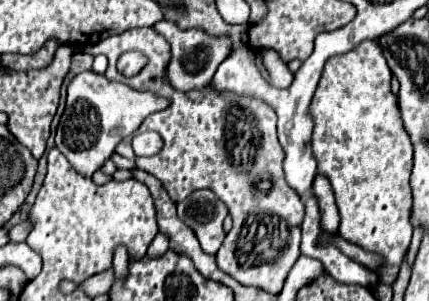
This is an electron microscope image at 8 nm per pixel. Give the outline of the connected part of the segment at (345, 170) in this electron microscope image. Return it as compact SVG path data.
M361 41L361 45L357 45L349 53L343 53L343 55L337 55L337 57L331 57L329 61L325 61L325 69L321 71L321 81L319 81L319 85L315 89L315 95L313 95L313 101L311 101L311 115L313 115L313 121L315 121L313 141L311 141L313 143L313 153L317 157L319 173L325 173L329 177L331 187L335 191L335 199L337 199L337 207L339 207L339 215L341 215L339 235L345 237L345 241L363 247L365 251L383 255L385 265L379 269L379 281L391 285L397 279L403 253L409 247L411 233L413 233L413 227L409 223L409 213L411 213L411 203L413 203L411 187L409 187L409 175L411 175L411 165L413 165L413 147L411 147L409 135L403 129L403 119L401 119L401 111L399 111L399 105L397 105L397 97L391 93L391 71L389 71L387 61L385 61L385 57L381 53L381 47L375 41Z

